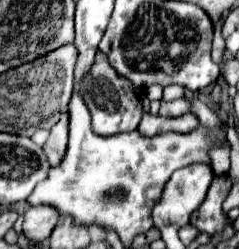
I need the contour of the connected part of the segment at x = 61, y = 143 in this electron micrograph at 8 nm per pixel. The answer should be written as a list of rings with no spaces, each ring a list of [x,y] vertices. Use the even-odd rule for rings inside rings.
[[[68,111],[64,115],[60,115],[60,121],[52,127],[50,137],[44,145],[50,165],[56,167],[56,163],[60,163],[60,159],[64,159],[66,149],[68,149]]]

